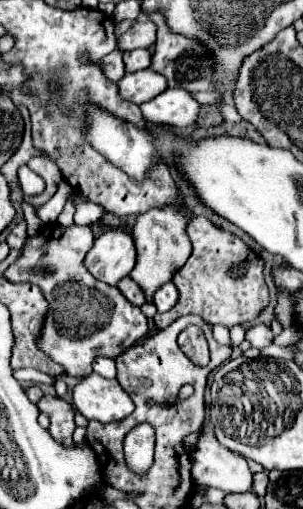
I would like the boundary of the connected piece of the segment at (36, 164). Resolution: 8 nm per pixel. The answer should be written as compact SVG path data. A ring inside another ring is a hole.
M32 157L26 165L46 181L46 189L44 189L40 195L30 197L30 203L32 203L34 207L40 207L42 203L46 203L46 201L56 193L58 183L62 181L62 175L60 175L58 167L56 167L50 159L46 159L46 157Z

